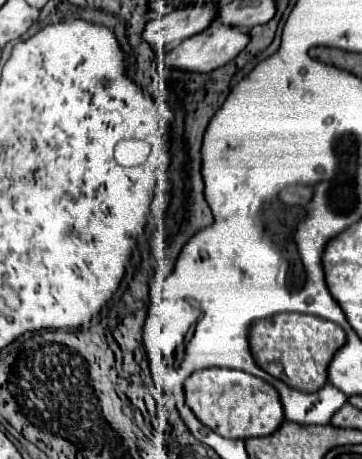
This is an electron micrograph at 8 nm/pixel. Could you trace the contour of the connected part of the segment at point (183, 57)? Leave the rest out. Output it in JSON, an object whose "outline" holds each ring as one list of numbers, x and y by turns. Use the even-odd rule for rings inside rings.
{"outline":[[214,20,204,32,192,36,192,38,186,38,184,42,180,42,178,46,174,46,172,50,168,52,160,52,158,56,158,64,160,68,182,68,182,70,192,70,192,72,210,72,214,68,220,68,224,64,228,64,230,60,234,60,250,42,250,34,248,32,242,32,234,26,228,26,224,22,218,22]]}

